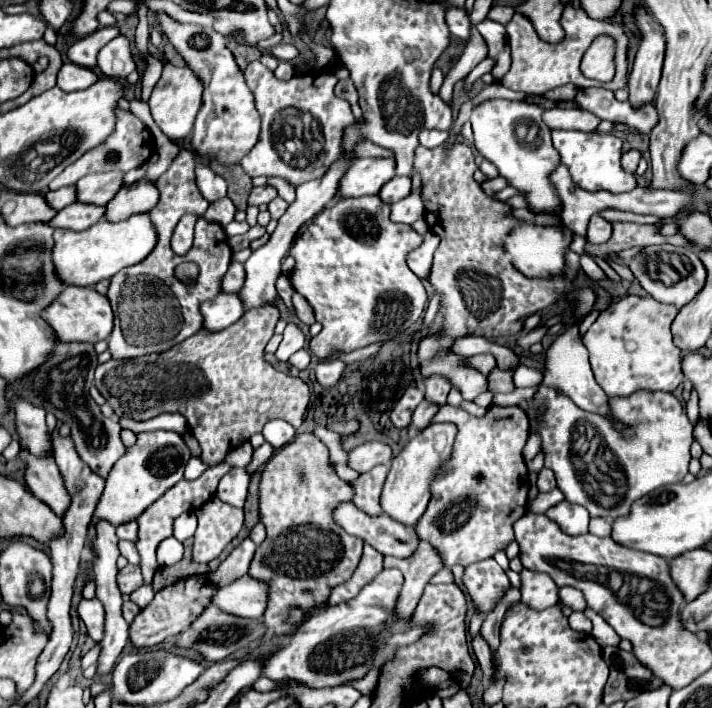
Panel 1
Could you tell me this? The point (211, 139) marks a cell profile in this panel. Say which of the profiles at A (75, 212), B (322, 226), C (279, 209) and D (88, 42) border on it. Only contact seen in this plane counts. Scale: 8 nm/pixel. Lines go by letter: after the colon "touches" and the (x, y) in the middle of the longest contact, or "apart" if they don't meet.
A: apart
B: apart
C: apart
D: apart

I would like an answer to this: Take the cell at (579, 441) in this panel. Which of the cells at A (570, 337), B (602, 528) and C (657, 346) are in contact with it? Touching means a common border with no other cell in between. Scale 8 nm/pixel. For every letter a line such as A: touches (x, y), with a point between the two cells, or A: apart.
A: touches (583, 409)
B: touches (603, 518)
C: touches (641, 392)

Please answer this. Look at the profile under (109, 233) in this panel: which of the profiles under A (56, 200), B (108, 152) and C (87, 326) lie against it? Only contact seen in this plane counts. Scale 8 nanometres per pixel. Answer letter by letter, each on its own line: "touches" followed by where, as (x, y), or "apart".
A: apart
B: apart
C: touches (79, 285)

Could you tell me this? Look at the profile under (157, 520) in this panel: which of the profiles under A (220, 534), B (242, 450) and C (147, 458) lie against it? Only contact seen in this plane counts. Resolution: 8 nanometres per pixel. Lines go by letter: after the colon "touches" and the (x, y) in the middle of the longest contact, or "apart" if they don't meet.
A: touches (204, 504)
B: touches (227, 464)
C: touches (158, 498)

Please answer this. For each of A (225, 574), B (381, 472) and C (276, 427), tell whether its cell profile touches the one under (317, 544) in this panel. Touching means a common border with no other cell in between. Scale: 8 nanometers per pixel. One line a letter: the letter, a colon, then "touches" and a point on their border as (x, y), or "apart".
A: touches (251, 559)
B: touches (352, 491)
C: touches (287, 443)

